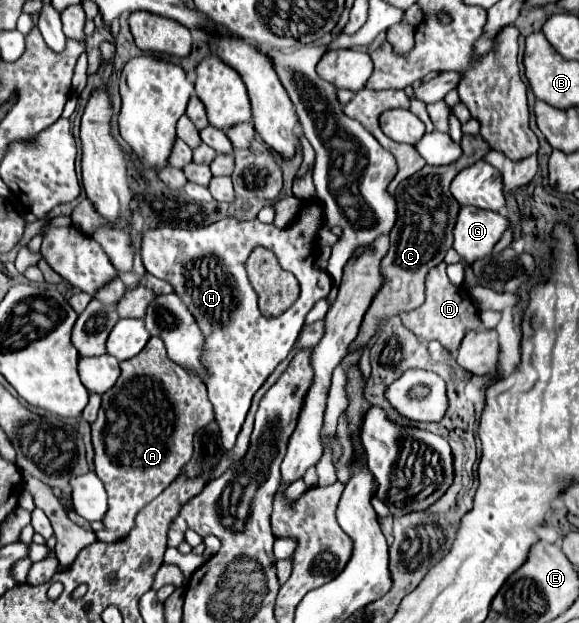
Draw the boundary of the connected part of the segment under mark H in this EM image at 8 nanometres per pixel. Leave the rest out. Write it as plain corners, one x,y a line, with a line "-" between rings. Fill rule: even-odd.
306,201
294,221
284,229
262,225
258,219
238,221
226,217
208,227
158,227
142,233
140,253
146,271
174,287
174,293
186,303
204,335
200,361
206,369
208,399
214,405
226,451
230,451
236,443
236,435
242,429
254,393
296,343
306,313
332,289
330,275
314,267
316,251
320,247
318,231
322,225
322,203
-
254,247
266,247
273,251
279,265
290,271
300,283
298,301
280,317
266,319
258,309
258,295
254,293
254,287
250,287
250,279
246,275
246,259

